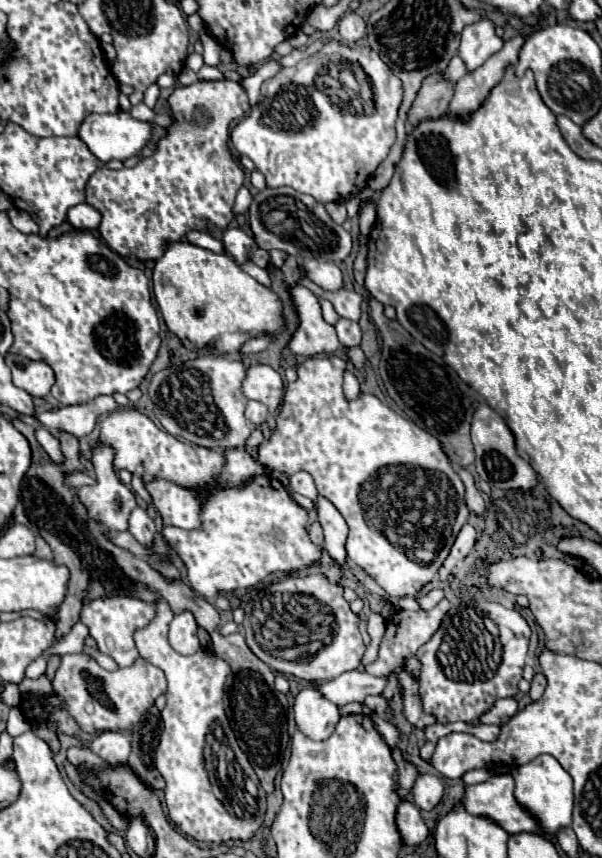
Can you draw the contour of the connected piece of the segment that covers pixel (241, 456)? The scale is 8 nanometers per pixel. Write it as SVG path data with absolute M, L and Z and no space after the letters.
M233 448L225 452L225 464L221 470L221 482L225 486L243 486L253 476L263 474L259 462L245 452L245 448Z

